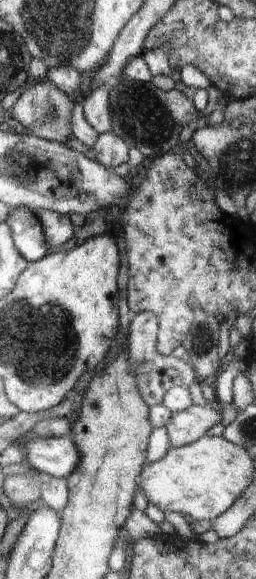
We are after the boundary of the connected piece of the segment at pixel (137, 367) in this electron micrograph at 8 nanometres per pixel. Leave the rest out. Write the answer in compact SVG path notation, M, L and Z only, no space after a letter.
M150 311L132 314L127 330L127 349L131 371L137 380L137 387L144 402L149 406L162 405L166 391L173 386L187 388L197 381L193 366L186 359L164 356L156 348L159 324L156 315Z

